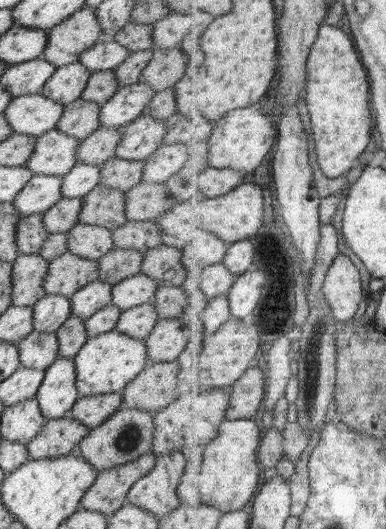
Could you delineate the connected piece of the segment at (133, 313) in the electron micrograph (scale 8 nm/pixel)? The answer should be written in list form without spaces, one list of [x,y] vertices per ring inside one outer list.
[[[152,302],[140,304],[122,311],[116,329],[131,338],[145,339],[159,320]]]

